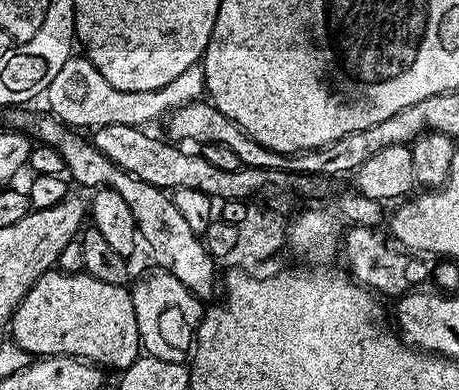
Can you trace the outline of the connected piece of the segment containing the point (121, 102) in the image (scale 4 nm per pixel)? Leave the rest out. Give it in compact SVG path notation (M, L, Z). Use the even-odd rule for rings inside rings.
M73 54L67 62L63 62L63 70L55 74L47 93L49 99L48 111L63 124L74 130L92 130L103 126L149 126L152 120L168 117L176 108L185 107L191 100L202 99L205 92L205 69L194 66L183 70L175 78L175 82L167 82L159 90L146 92L128 92L115 90L99 70L84 55ZM86 128L86 129L85 129Z

